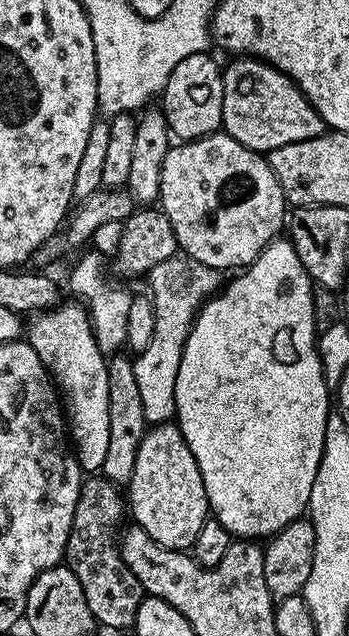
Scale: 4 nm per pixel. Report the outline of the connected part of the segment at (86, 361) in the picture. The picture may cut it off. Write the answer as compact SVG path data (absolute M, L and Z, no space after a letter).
M58 303L32 317L33 325L27 328L27 343L35 350L35 354L39 354L43 366L63 393L67 432L82 473L97 474L103 466L103 458L107 458L107 445L111 439L105 393L109 365L106 353L101 352L95 342L88 311L82 305L80 308L77 304L65 303Z

